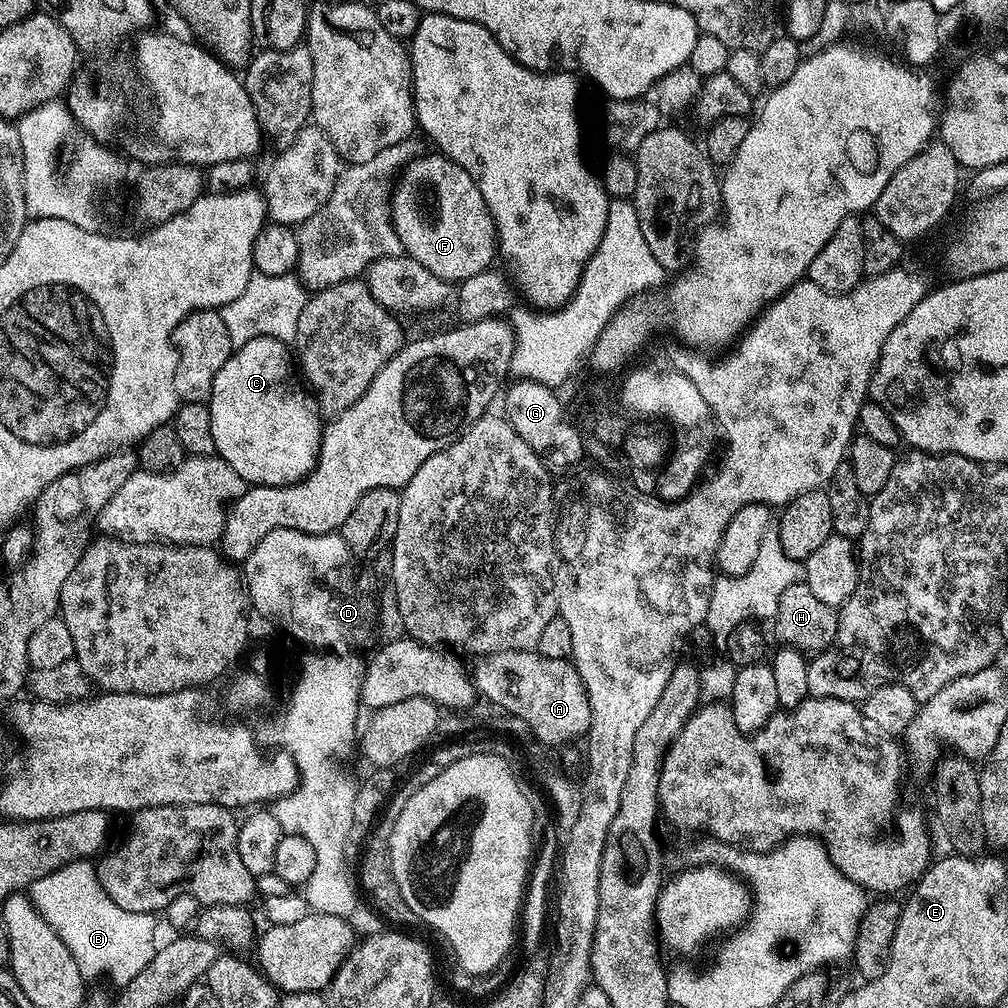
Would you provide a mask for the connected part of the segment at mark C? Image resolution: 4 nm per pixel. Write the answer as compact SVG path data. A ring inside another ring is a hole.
M273 337L252 338L245 345L237 347L226 366L218 370L206 401L210 410L210 434L214 438L215 455L221 456L230 470L242 477L248 486L295 484L312 471L320 453L322 412L316 397L298 379L293 361L292 364L288 361L288 352L290 356L289 345Z

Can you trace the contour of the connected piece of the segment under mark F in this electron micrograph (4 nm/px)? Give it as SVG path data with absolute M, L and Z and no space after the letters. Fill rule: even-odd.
M417 155L403 169L404 177L402 177L402 172L391 193L392 225L396 236L402 242L404 252L418 262L422 262L422 266L426 266L430 274L446 282L459 282L466 278L474 278L474 274L489 271L493 267L492 259L497 259L496 224L492 221L492 215L486 206L486 198L482 198L482 190L478 190L476 179L447 156L428 155Z

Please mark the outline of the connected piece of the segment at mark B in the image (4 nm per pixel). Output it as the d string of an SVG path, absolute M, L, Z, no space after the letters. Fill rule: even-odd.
M87 859L63 864L58 870L38 878L30 885L32 904L46 922L66 942L74 954L80 973L86 978L109 976L116 986L129 984L154 958L158 947L156 919L150 912L124 910L102 890L96 869Z

